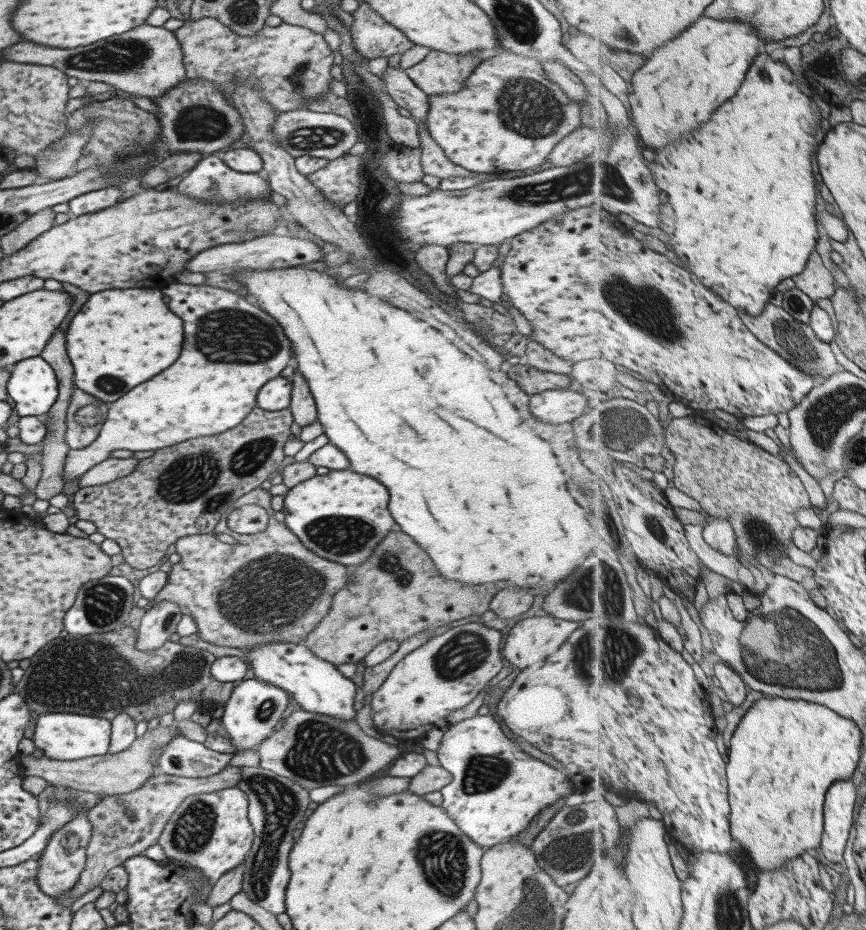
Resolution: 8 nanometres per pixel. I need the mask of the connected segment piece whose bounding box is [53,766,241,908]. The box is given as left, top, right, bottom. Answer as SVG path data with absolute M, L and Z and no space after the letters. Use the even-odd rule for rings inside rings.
M224 768L220 772L207 777L191 778L154 773L137 790L129 794L103 797L87 812L86 819L91 825L91 834L87 843L84 867L80 872L75 886L68 892L56 896L53 904L67 907L79 896L96 886L99 886L105 873L119 866L126 858L141 855L148 846L156 843L166 820L179 803L191 794L218 791L227 787L235 787L240 779L239 768ZM124 810L133 812L133 819L125 815Z

